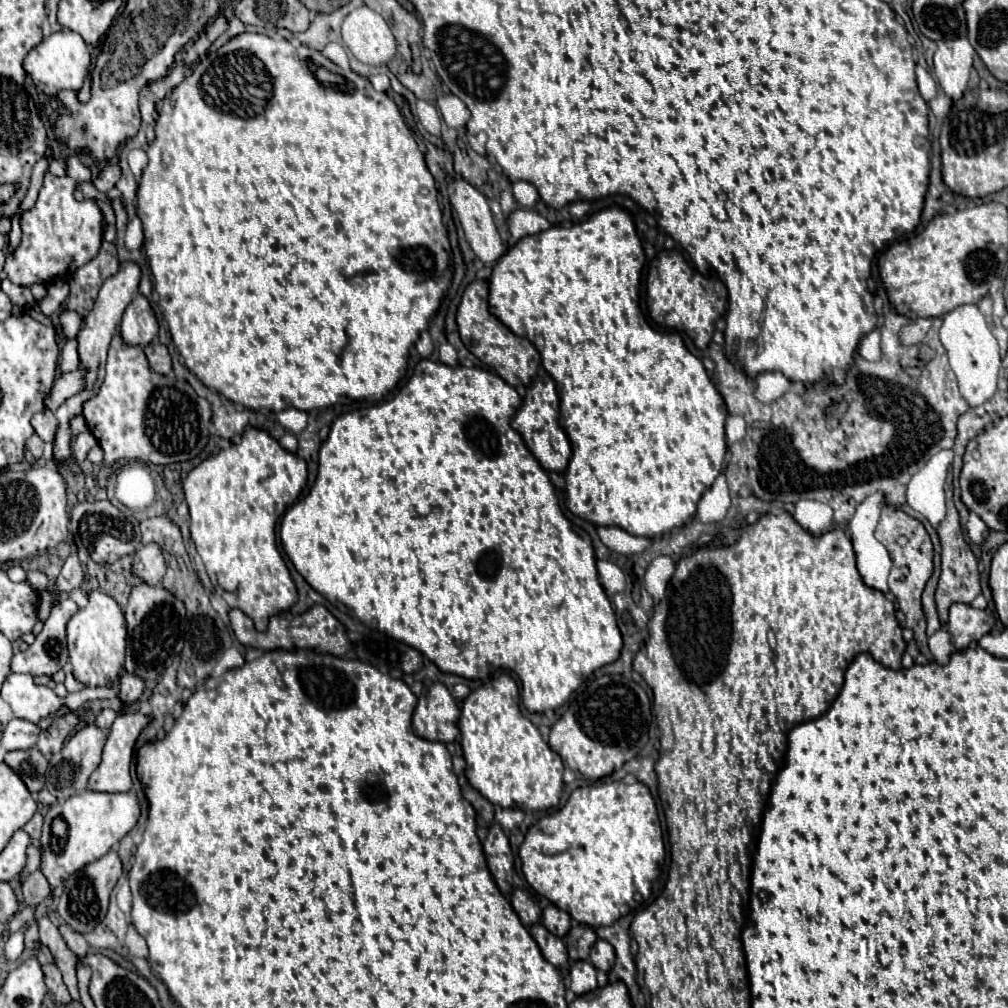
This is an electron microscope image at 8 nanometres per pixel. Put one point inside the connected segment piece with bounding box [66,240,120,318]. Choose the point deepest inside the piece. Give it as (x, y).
(84, 285)

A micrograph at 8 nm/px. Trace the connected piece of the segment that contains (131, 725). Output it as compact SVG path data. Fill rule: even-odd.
M128 712L122 714L114 720L110 732L108 732L108 740L102 752L102 762L98 766L98 770L94 770L94 774L90 776L88 788L90 790L102 790L102 792L128 792L132 790L132 776L130 776L130 762L132 762L132 752L134 752L134 744L142 732L142 728L146 728L154 718L150 714L140 714L140 712Z

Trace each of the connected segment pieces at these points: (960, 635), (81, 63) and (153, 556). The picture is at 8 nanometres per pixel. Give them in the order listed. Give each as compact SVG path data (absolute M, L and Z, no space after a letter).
M968 604L950 606L948 632L952 636L952 644L958 650L968 648L972 642L978 642L984 634L988 634L994 626L994 616L984 610L972 608Z
M60 30L44 38L26 54L24 70L32 82L48 96L56 96L60 90L80 90L90 70L90 52L80 34L72 30Z
M154 542L144 544L136 554L134 554L134 564L132 564L132 572L136 576L140 576L142 580L150 582L150 584L160 584L166 572L166 564L164 564L164 556L162 556L162 548Z

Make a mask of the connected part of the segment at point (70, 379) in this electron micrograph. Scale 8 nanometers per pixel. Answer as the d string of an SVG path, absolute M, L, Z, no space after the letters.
M80 366L76 372L62 374L62 376L54 382L54 386L52 386L52 390L50 390L48 398L46 398L46 406L48 406L50 410L56 410L56 408L62 406L70 396L82 392L84 388L86 388L86 368Z

